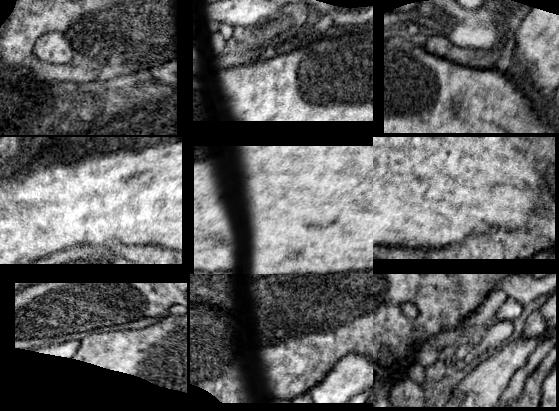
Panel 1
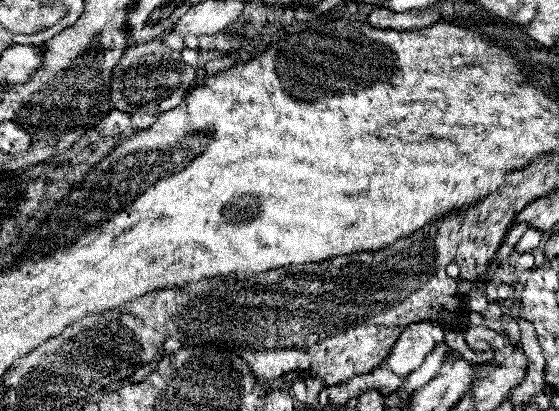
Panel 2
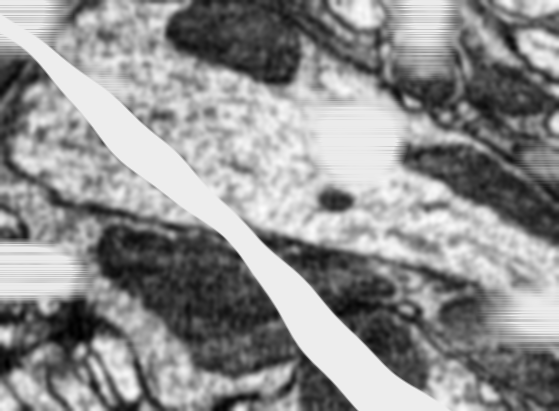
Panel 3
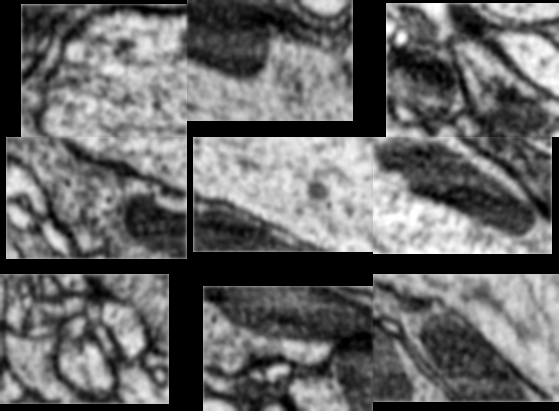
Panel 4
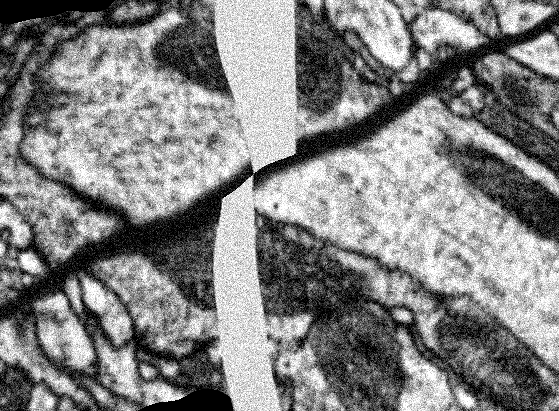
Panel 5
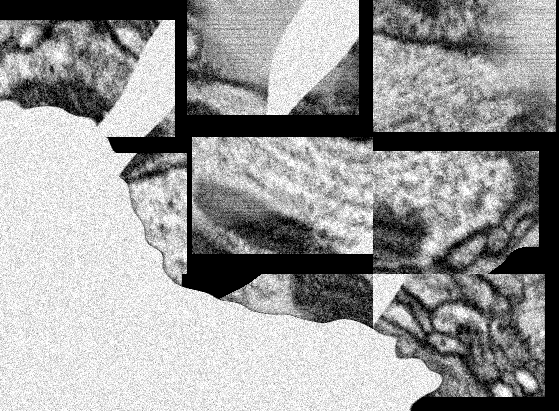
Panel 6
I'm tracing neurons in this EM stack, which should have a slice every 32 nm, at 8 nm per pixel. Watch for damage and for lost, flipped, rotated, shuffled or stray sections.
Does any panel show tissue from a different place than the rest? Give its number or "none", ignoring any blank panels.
none

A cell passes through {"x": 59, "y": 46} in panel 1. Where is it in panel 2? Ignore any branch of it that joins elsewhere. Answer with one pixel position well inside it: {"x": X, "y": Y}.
{"x": 9, "y": 138}

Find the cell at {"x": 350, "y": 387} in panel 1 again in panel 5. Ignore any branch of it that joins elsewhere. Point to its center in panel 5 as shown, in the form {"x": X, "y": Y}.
{"x": 106, "y": 306}

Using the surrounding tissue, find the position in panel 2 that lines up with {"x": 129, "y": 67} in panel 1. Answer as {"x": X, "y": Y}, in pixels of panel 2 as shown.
{"x": 78, "y": 134}

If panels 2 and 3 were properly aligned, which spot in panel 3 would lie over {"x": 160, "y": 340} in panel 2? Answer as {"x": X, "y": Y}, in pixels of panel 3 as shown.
{"x": 417, "y": 306}

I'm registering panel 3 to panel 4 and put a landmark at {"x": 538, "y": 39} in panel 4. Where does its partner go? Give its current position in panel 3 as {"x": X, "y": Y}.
{"x": 542, "y": 33}

